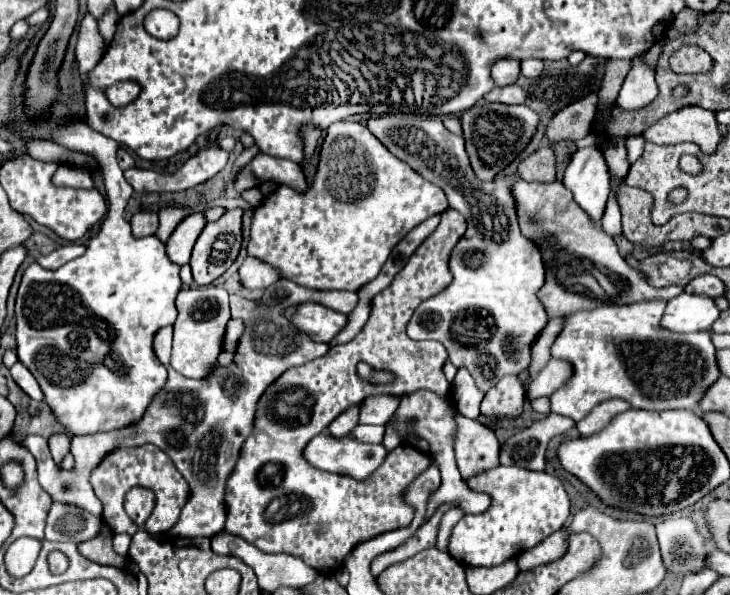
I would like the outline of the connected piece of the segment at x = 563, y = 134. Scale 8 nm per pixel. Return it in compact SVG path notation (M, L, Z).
M586 96L578 102L574 102L572 106L566 106L564 110L560 110L550 126L548 126L548 140L556 142L556 140L580 140L590 132L594 114L596 114L596 102L598 96Z

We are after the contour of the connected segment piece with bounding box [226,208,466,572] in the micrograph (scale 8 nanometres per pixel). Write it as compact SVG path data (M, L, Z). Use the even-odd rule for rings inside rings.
M452 208L444 210L438 228L416 248L416 252L412 254L412 260L396 274L392 284L374 298L372 314L370 314L372 318L362 328L362 332L354 340L330 348L326 356L316 358L300 368L290 368L284 376L280 376L266 390L266 394L258 402L254 430L242 446L236 470L228 478L226 532L242 536L246 542L252 542L262 552L292 554L292 556L304 560L310 568L314 568L318 572L326 572L326 570L330 570L330 566L332 568L340 566L344 556L352 550L352 546L366 542L382 532L390 532L392 528L406 528L412 522L414 510L404 500L404 494L406 494L408 486L414 482L414 478L418 474L422 474L432 464L432 456L420 452L414 446L400 444L398 448L394 448L388 454L386 462L380 466L380 470L372 478L368 478L366 482L358 482L350 476L340 476L340 474L332 474L332 472L324 472L324 470L314 468L312 464L306 462L304 448L314 436L318 436L322 430L326 430L328 424L338 414L342 414L348 406L362 402L368 396L376 394L406 396L406 394L416 392L420 388L426 388L426 390L446 396L446 392L450 388L448 380L442 374L442 366L448 360L446 348L436 340L422 340L422 342L410 340L406 334L406 324L412 318L412 314L420 302L428 300L430 296L436 296L438 292L442 292L444 288L450 286L452 272L448 268L448 258L450 258L450 252L456 246L456 242L464 236L464 232L466 232L466 218ZM360 360L368 362L374 370L390 372L394 376L394 380L390 384L364 382L356 372L356 364ZM270 502L272 502L272 514L266 514L266 508L270 506Z

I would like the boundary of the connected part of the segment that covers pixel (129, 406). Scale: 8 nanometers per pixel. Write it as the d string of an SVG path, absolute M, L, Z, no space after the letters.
M72 122L72 124L66 124L62 128L58 128L54 132L54 142L56 144L62 144L70 150L76 150L76 152L82 152L82 154L88 154L92 158L98 160L98 164L102 166L102 172L104 172L104 184L106 184L106 196L108 196L108 214L106 214L106 220L102 222L98 234L90 240L88 244L88 250L84 256L76 258L76 260L70 260L68 264L64 264L62 268L50 272L50 270L44 270L40 264L30 264L22 276L22 284L20 284L20 290L18 290L18 298L16 298L16 308L18 308L18 314L24 314L24 364L36 364L36 380L44 392L44 402L50 406L52 414L56 416L56 420L70 432L70 434L96 434L96 432L108 432L108 430L120 430L122 426L130 426L132 422L140 422L140 418L144 416L144 410L148 408L148 404L152 402L152 398L164 388L166 384L166 368L162 366L162 362L156 358L154 350L152 350L152 338L154 334L160 330L160 326L168 326L168 324L174 324L176 320L176 306L174 306L174 300L176 300L176 294L180 292L180 266L174 264L168 254L166 254L166 246L156 238L156 236L144 236L144 238L134 238L132 234L132 228L130 228L130 222L124 220L122 212L124 212L124 206L128 204L128 198L130 194L134 192L132 186L124 180L122 176L122 170L118 166L118 160L116 160L116 150L118 150L118 144L112 142L112 138L106 138L102 134L98 134L96 130L92 130L86 122Z

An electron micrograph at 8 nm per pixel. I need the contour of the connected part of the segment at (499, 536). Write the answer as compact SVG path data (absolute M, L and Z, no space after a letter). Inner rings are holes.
M498 466L470 478L468 486L490 494L492 506L484 514L464 516L454 526L454 538L448 538L448 554L462 566L496 566L514 558L560 530L570 514L570 500L562 482L548 472L532 472L520 466Z

